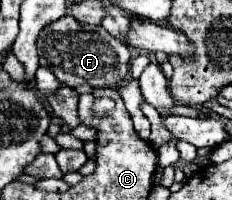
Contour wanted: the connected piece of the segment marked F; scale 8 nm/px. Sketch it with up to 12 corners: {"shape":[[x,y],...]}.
{"shape":[[61,17],[39,33],[41,67],[69,87],[119,87],[129,47]]}

